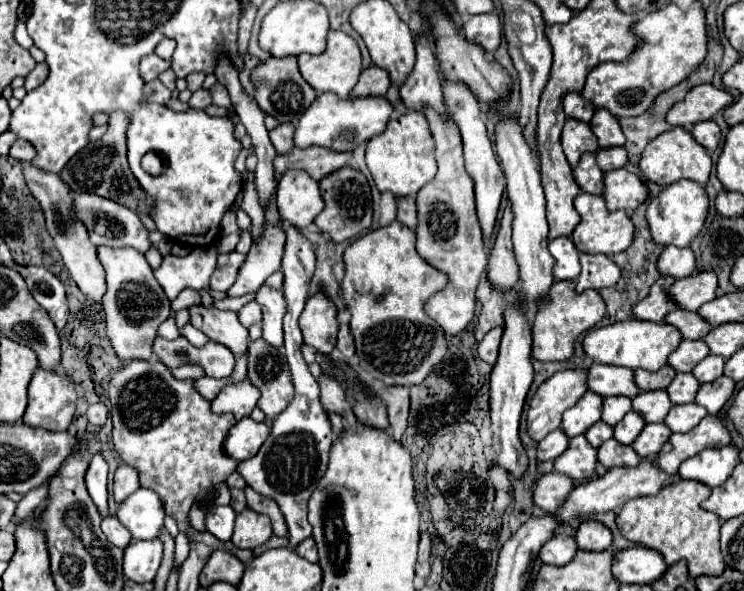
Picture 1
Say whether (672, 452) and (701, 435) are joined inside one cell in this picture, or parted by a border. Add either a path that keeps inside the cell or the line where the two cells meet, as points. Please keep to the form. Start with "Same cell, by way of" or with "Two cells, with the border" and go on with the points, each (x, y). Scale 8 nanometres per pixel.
Same cell, by way of (687, 443)

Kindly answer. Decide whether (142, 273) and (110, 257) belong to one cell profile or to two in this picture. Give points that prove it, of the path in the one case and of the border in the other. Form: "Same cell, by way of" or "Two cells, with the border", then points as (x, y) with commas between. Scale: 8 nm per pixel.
Same cell, by way of (126, 266)

